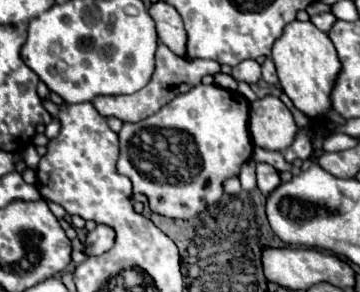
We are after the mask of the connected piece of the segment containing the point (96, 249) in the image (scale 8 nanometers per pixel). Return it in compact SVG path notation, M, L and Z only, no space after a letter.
M97 224L95 230L91 230L87 234L87 240L85 240L85 254L87 256L99 256L103 252L107 252L111 246L113 246L113 230L105 224Z

